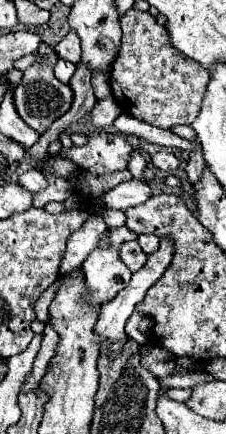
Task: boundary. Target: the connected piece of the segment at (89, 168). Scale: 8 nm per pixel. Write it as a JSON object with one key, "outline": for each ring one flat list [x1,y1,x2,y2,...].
{"outline":[[98,131,88,135,86,145,70,147,60,155,74,161,82,173,100,177,126,169,132,151,132,145,120,133]]}

